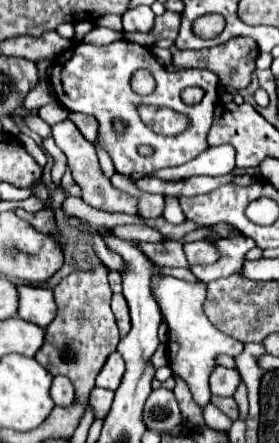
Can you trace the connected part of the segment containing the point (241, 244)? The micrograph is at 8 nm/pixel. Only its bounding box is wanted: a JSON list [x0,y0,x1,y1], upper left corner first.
[190,235,256,281]

